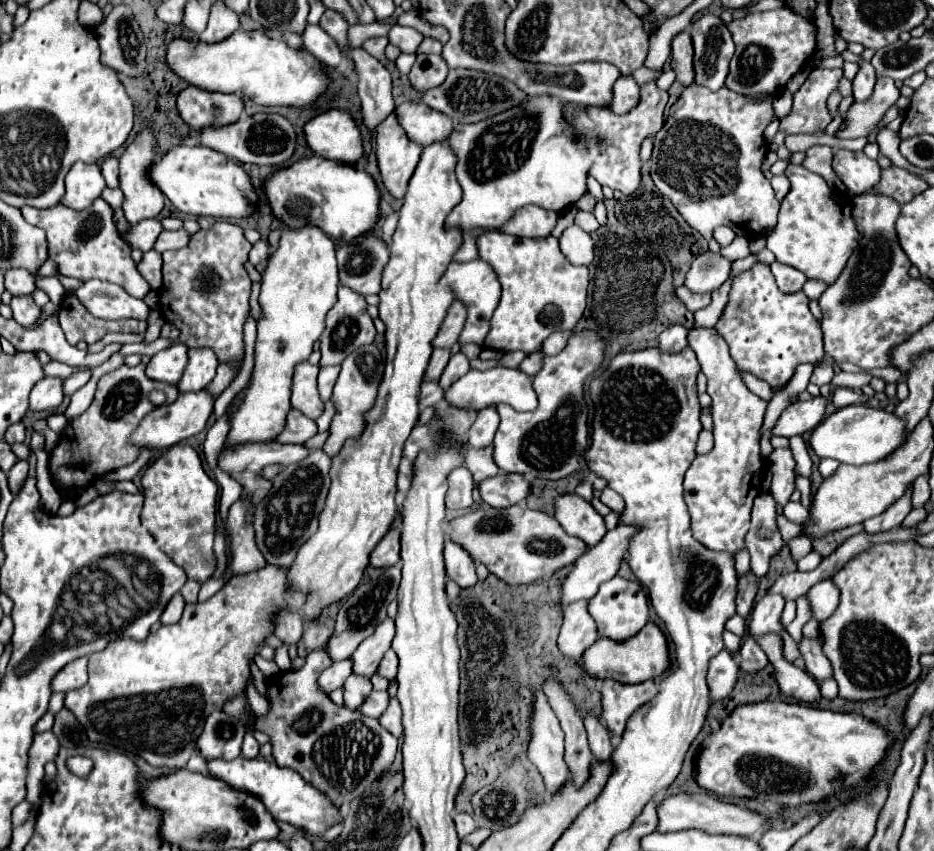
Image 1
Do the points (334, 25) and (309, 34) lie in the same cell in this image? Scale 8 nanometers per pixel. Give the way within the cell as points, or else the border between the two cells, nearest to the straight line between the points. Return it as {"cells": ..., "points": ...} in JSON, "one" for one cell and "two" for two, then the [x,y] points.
{"cells":"two","points":[[320,25],[324,32],[327,32],[336,40],[343,55],[346,56]]}

